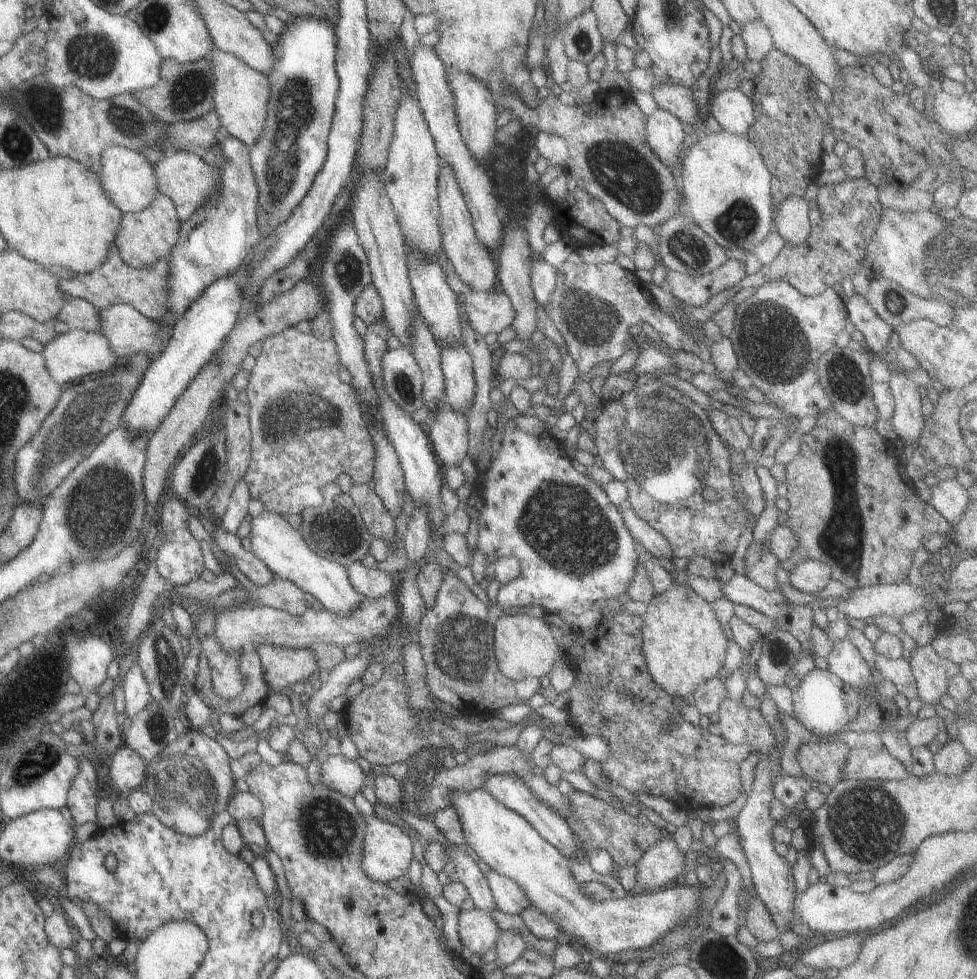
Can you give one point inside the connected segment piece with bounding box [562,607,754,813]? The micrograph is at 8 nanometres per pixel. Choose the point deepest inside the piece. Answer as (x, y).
(690, 766)

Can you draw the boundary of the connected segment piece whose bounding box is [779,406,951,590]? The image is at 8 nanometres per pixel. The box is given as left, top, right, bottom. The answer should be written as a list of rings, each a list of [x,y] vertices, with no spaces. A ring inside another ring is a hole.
[[[831,406],[828,410],[821,412],[817,416],[817,422],[808,432],[803,434],[800,452],[794,457],[794,460],[786,464],[787,493],[785,498],[788,499],[790,508],[786,510],[788,514],[788,522],[786,526],[796,534],[798,538],[798,546],[794,548],[794,554],[786,560],[781,560],[779,565],[784,570],[789,571],[795,564],[802,560],[816,559],[821,560],[824,564],[829,564],[831,568],[831,578],[840,580],[846,585],[848,590],[866,588],[866,585],[877,584],[898,584],[906,580],[911,567],[913,567],[912,557],[914,552],[923,546],[923,540],[928,535],[948,534],[951,524],[930,504],[922,502],[920,497],[915,493],[915,489],[910,478],[907,478],[904,472],[904,463],[901,457],[895,452],[895,443],[882,437],[874,427],[863,427],[852,424],[848,420],[844,420],[842,416],[836,412]]]

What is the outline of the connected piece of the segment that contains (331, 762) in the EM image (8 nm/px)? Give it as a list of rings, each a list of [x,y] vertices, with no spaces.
[[[329,755],[322,763],[321,781],[344,796],[353,798],[365,784],[364,772],[357,760],[342,755]]]

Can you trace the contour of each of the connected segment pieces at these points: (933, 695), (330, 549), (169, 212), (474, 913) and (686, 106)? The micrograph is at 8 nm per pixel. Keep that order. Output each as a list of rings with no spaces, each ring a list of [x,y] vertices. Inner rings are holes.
[[[931,644],[917,646],[907,660],[923,706],[938,704],[947,693],[948,682],[961,673],[958,664],[942,658]]]
[[[337,481],[322,486],[322,496],[320,506],[302,510],[302,520],[297,528],[300,529],[302,536],[305,537],[306,546],[312,552],[344,567],[350,566],[369,553],[368,547],[374,537],[370,536],[369,529],[366,528],[361,512],[358,512],[352,497],[340,489]]]
[[[159,192],[154,198],[154,202],[146,210],[122,214],[114,245],[118,248],[124,264],[134,268],[146,268],[150,264],[170,256],[170,252],[174,250],[174,246],[178,244],[180,238],[180,224],[182,221],[178,218],[173,200]]]
[[[478,908],[459,912],[458,934],[463,946],[472,953],[486,954],[498,940],[500,927],[492,917]]]
[[[672,82],[658,84],[651,95],[660,109],[667,110],[672,116],[676,116],[684,124],[690,124],[694,129],[700,126],[699,121],[704,120],[699,116],[698,104],[692,89],[686,86],[672,84]]]

